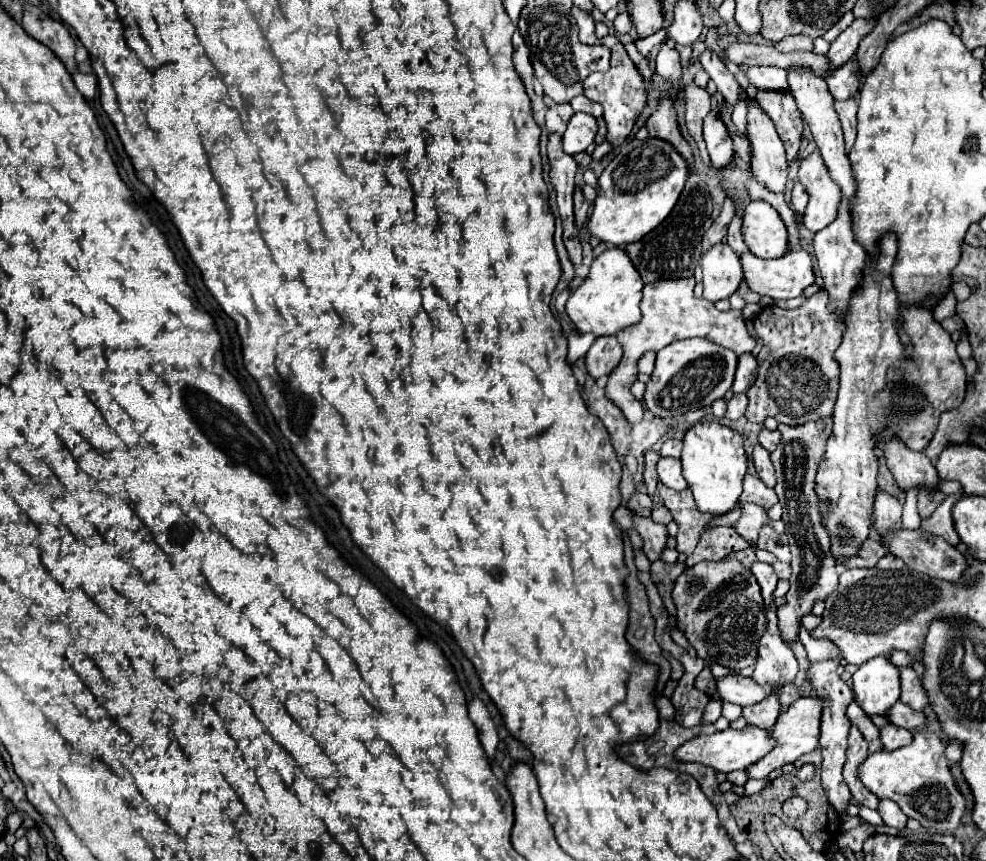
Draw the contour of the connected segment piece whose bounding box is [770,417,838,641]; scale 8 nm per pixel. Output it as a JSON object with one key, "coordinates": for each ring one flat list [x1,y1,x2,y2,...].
{"coordinates":[[828,417,828,419,820,419,816,423,804,423,804,425,796,425,796,427,778,425,778,431,782,433,782,441,780,441,780,447,774,453,770,453,770,461,772,461,774,469,776,469,776,487,774,487,774,491,776,491,778,499,780,499,782,509,784,509,782,521,786,525,786,535,788,535,790,549,792,549,792,559,790,559,792,577,790,577,790,591,786,593,788,603,778,609,778,623,780,623,782,637,786,641,792,641,798,635,798,619,802,619,806,613,812,611,812,605,814,605,816,599,826,599,838,587,836,559,830,553,830,535,826,533,824,525,820,523,818,495,814,491,814,487,816,487,816,469,818,469,818,463,820,463,820,459,824,455,828,433,832,431,832,419]]}

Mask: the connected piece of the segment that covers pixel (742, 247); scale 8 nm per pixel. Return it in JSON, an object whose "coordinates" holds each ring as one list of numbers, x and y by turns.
{"coordinates":[[734,217,732,223,728,225,728,239,726,239,726,243,732,247,732,251,736,255,742,255,742,253,748,251,746,243,742,239,742,219,740,217]]}

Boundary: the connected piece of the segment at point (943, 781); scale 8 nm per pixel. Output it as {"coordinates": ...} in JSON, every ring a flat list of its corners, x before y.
{"coordinates":[[916,731,908,747,896,751,868,753,864,763,858,767,858,779,878,799,892,799,900,809,932,831,954,831,960,825,964,813,964,797,954,785,954,777,944,757,946,745,936,733]]}

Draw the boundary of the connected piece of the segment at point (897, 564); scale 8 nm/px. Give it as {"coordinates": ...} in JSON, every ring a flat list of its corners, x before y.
{"coordinates":[[886,553,878,563,876,567,880,570,899,570,904,566,904,562,901,559,894,559,892,553]]}

